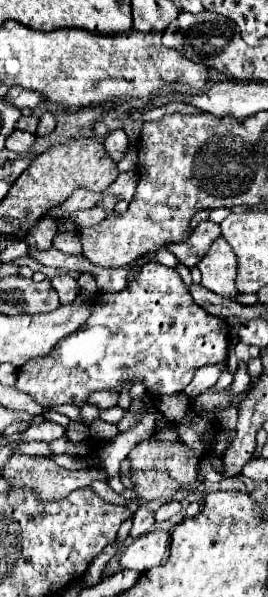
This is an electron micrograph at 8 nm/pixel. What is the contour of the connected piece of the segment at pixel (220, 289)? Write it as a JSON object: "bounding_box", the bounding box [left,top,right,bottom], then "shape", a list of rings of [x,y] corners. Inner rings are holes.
{"bounding_box":[198,242,236,296],"shape":[[[214,242],[210,252],[200,260],[198,270],[202,272],[202,286],[224,296],[236,296],[236,256],[226,242]]]}

